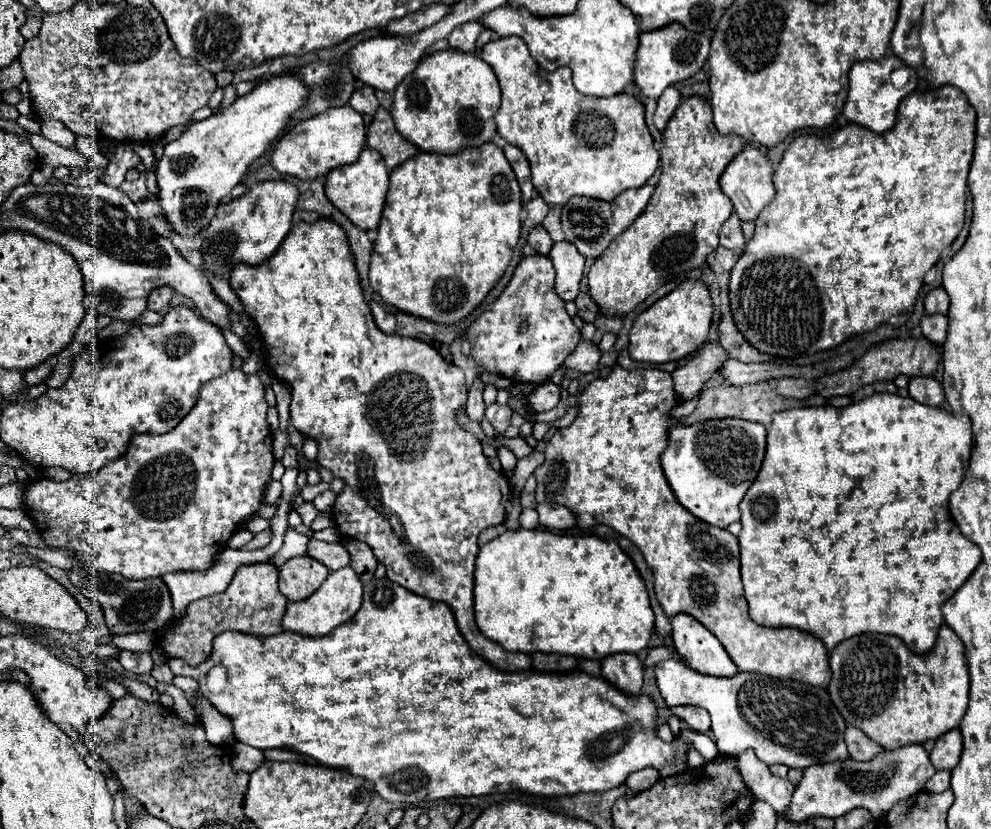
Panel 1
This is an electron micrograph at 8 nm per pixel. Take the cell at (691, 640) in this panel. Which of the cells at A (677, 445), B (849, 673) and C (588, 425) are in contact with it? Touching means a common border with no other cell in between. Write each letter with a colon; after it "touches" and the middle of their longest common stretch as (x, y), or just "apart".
A: apart
B: apart
C: touches (712, 633)

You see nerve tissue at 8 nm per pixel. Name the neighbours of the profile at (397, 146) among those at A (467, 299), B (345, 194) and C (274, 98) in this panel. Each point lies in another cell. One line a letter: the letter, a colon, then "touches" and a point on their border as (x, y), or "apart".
A: touches (405, 161)
B: touches (380, 155)
C: apart

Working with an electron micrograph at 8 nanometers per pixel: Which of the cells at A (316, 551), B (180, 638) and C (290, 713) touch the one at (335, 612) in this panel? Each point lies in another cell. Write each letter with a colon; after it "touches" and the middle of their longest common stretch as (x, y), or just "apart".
A: touches (340, 568)
B: touches (283, 615)
C: touches (336, 626)

